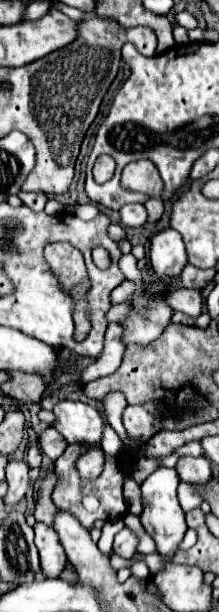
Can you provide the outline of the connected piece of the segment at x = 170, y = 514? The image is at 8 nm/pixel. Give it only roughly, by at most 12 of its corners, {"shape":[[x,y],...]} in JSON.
{"shape":[[174,469],[142,483],[140,521],[164,557],[186,533]]}

